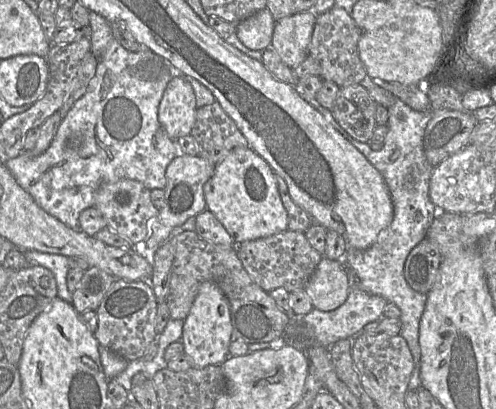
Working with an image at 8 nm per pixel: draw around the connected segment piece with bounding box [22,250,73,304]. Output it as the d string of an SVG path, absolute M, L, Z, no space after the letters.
M34 250L22 251L29 266L42 266L52 272L57 284L57 297L72 304L72 293L67 288L69 258L58 254L49 254Z

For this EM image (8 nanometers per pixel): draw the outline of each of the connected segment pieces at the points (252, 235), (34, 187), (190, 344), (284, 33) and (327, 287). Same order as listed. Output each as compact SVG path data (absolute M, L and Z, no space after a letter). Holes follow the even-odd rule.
M238 147L214 166L213 175L203 186L206 209L223 225L235 244L287 230L288 215L274 171L262 157L250 147Z
M112 39L104 55L98 60L95 76L87 90L62 119L48 149L33 156L23 152L6 162L16 182L31 195L48 214L74 231L79 230L80 213L94 205L97 190L102 184L121 179L142 183L149 190L164 189L166 168L180 153L176 140L171 139L158 120L158 109L163 93L175 71L150 50L130 52ZM79 136L81 145L69 147L69 138Z
M205 281L200 285L189 314L184 320L181 337L184 353L192 361L193 368L221 365L229 356L231 341L232 324L228 300L214 282Z
M298 12L275 23L271 48L291 69L299 66L309 55L309 45L317 15Z
M323 256L308 280L305 291L313 308L329 312L340 307L350 291L343 261L330 260Z

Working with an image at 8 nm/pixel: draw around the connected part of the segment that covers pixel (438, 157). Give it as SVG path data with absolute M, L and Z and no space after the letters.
M435 111L424 133L424 151L432 167L469 144L469 138L478 121L472 112Z

